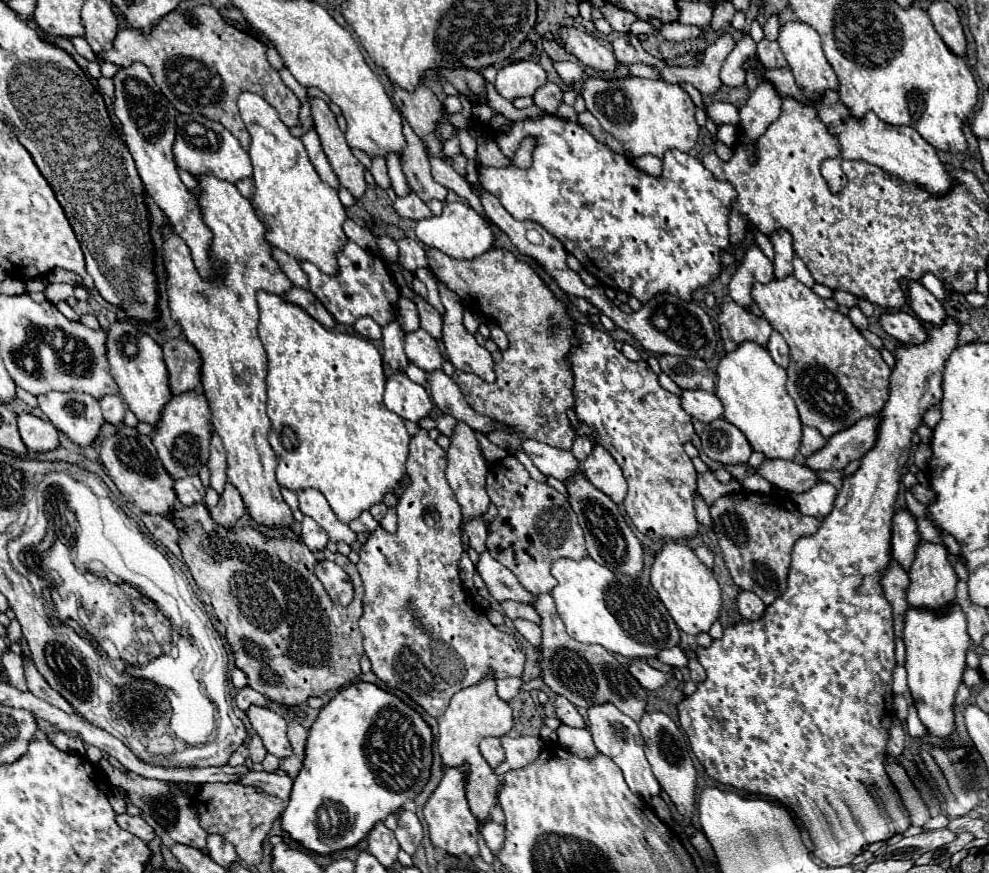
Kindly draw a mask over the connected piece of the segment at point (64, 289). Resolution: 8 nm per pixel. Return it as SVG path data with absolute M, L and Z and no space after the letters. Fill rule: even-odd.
M48 284L48 288L46 288L46 298L54 304L60 300L66 300L70 296L74 296L74 288L70 284Z

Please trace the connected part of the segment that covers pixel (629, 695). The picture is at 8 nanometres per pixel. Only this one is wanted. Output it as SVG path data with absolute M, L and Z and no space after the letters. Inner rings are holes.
M550 594L536 598L536 612L542 618L542 680L552 688L554 694L566 696L578 708L590 708L596 704L614 704L620 712L640 722L646 712L648 694L638 680L628 672L628 666L618 662L616 656L602 646L588 646L568 636L562 618L556 614L556 606Z

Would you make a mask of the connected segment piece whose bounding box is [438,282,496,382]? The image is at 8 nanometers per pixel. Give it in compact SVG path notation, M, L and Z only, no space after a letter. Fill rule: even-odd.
M438 282L438 292L444 306L442 342L446 346L448 360L458 370L470 370L480 378L484 378L486 382L494 382L496 374L494 374L494 362L490 358L490 352L482 348L462 324L464 304L460 296L454 290L450 290L444 282Z

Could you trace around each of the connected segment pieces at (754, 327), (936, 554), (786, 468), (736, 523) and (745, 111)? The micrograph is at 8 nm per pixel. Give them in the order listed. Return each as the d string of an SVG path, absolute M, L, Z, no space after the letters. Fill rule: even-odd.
M724 296L722 300L718 324L726 352L736 350L742 342L756 342L758 346L766 346L772 332L768 320L738 306L730 296Z
M920 542L916 548L916 558L912 562L912 568L908 572L910 576L910 588L908 588L908 602L914 608L926 608L940 612L946 606L954 604L954 586L956 586L956 572L952 564L948 562L948 552L940 544L930 544L930 542Z
M764 460L758 466L758 472L770 484L774 484L782 490L788 490L792 494L806 492L820 482L818 472L798 460Z
M724 494L710 506L710 514L732 580L742 590L752 590L758 594L766 606L770 606L786 590L786 576L794 542L800 536L814 534L820 528L820 522L812 516L804 516L796 508L794 500L780 498L776 494Z
M760 82L750 94L748 102L740 108L740 128L746 132L750 144L750 154L754 154L754 142L764 134L764 130L780 116L782 98L770 82Z

